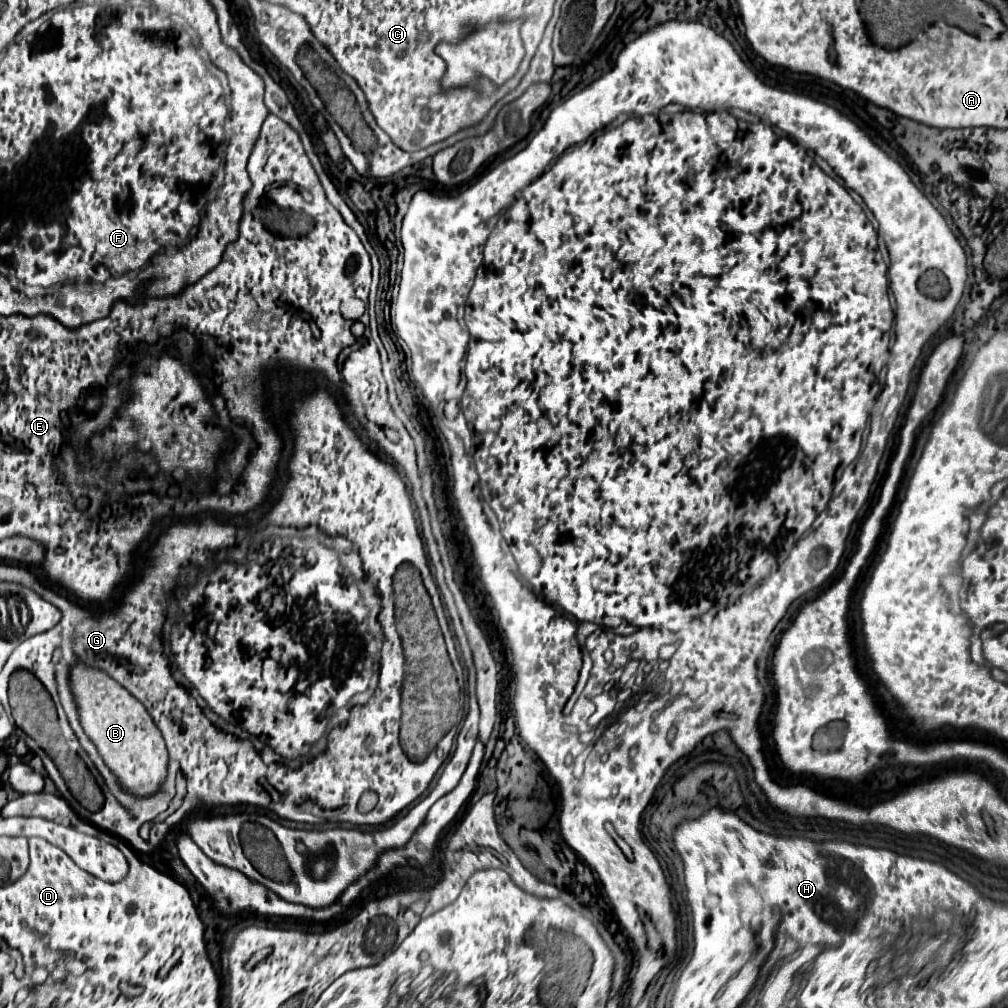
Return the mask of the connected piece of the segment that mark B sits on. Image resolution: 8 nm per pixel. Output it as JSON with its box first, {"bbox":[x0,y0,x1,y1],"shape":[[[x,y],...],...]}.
{"bbox":[70,664,168,796],"shape":[[[86,664],[70,666],[70,692],[74,696],[80,724],[94,742],[104,764],[116,776],[116,782],[134,796],[152,796],[160,790],[168,770],[168,750],[154,720],[126,688],[112,680],[106,672]]]}

